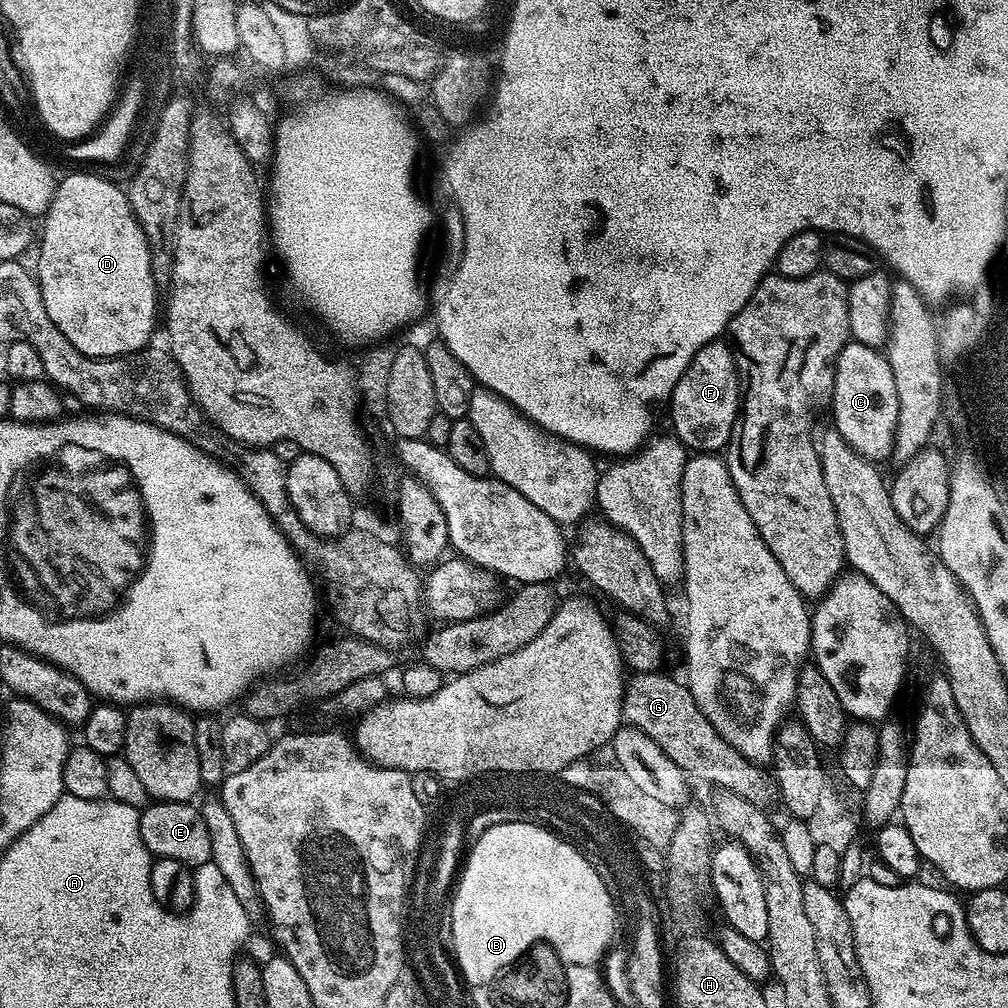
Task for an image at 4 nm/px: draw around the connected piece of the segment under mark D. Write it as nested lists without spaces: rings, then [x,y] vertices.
[[[72,172],[68,177],[61,179],[56,186],[53,200],[48,206],[47,212],[42,216],[44,221],[44,233],[39,233],[38,248],[40,244],[40,257],[34,264],[34,275],[40,282],[42,302],[46,306],[46,314],[50,314],[50,322],[66,334],[66,338],[83,356],[126,356],[149,347],[152,331],[156,328],[156,284],[158,277],[152,273],[152,250],[148,247],[146,238],[142,234],[136,215],[132,213],[132,207],[128,201],[127,191],[119,183],[112,183],[104,174],[95,176],[92,172]]]

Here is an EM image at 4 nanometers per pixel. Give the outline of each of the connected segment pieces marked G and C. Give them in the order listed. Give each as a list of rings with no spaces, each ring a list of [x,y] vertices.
[[[663,671],[641,672],[627,681],[622,701],[623,719],[631,727],[645,732],[660,747],[662,754],[666,754],[666,758],[670,758],[670,762],[679,766],[691,779],[693,776],[708,784],[716,783],[717,789],[738,794],[759,808],[771,809],[771,804],[775,805],[778,800],[771,771],[764,769],[763,772],[759,763],[747,760],[717,734],[706,714],[698,710],[698,702],[694,702],[687,683],[680,681],[679,684],[674,677],[664,675]]]
[[[849,342],[838,354],[831,412],[836,419],[835,431],[859,456],[873,462],[891,457],[899,420],[899,396],[891,362],[881,349]]]

